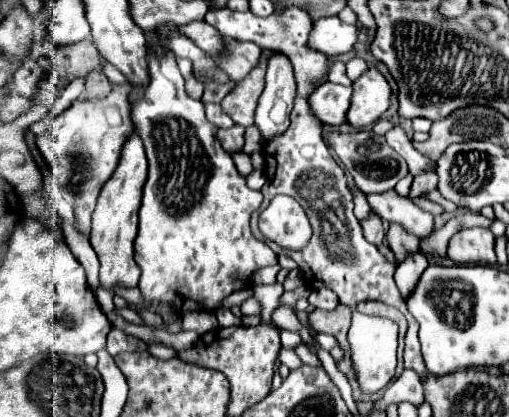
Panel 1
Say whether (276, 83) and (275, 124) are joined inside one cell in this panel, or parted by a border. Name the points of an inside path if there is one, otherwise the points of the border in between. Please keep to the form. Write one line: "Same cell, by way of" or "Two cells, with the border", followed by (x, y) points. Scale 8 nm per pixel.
Same cell, by way of (263, 118)

